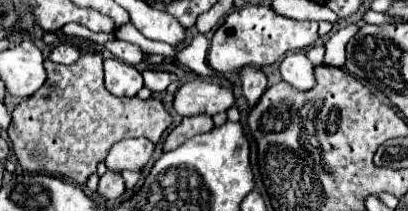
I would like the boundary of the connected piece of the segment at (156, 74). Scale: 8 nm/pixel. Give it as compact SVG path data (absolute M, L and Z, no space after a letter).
M144 70L144 86L150 88L152 92L164 92L172 82L176 82L176 74L172 72L162 72L162 70Z

